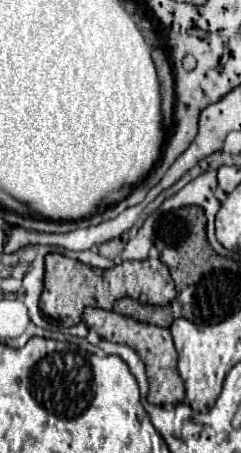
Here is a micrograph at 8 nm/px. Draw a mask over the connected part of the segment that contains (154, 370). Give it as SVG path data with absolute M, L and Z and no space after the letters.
M88 306L84 310L84 322L88 328L96 330L98 336L110 340L110 342L118 342L118 344L126 344L130 348L134 348L138 352L138 356L144 360L146 364L146 374L148 374L148 382L150 382L150 392L148 392L148 402L152 404L178 404L184 400L186 390L184 390L184 382L176 370L176 362L178 362L178 354L174 350L174 342L170 336L168 328L160 328L160 326L152 326L152 324L144 324L138 322L134 318L116 314L112 310L102 310L102 308L94 308Z

